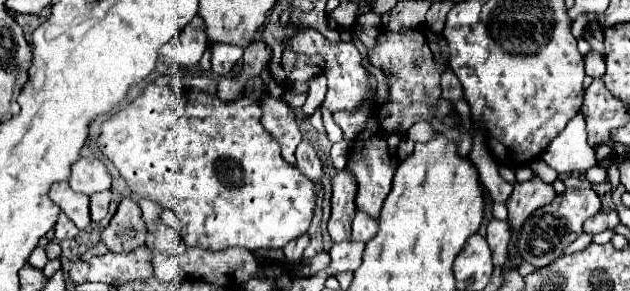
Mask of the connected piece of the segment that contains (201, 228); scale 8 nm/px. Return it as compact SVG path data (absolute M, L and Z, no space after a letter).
M148 83L144 93L136 97L126 109L112 115L108 121L102 123L102 133L98 137L100 151L118 167L120 175L126 179L132 193L138 197L148 197L156 203L160 203L164 209L172 209L180 223L182 223L182 241L186 247L200 247L210 251L222 251L228 247L246 247L250 251L262 251L262 249L282 249L288 241L298 239L300 235L308 233L308 227L314 217L316 209L316 189L314 183L308 181L294 165L288 165L280 157L280 145L270 137L270 133L260 123L260 97L242 95L236 101L222 103L216 95L206 95L202 91L188 91L188 93L176 93L172 87L158 87L156 83Z

